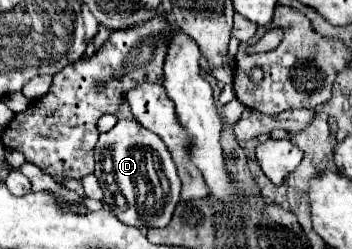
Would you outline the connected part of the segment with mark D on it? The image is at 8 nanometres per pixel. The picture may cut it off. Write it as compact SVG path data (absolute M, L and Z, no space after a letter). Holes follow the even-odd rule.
M122 119L100 135L94 155L94 175L102 185L104 201L122 223L138 229L164 227L170 223L174 207L180 201L180 179L176 165L158 135L144 129L136 119ZM148 199L152 201L152 211L148 211Z

